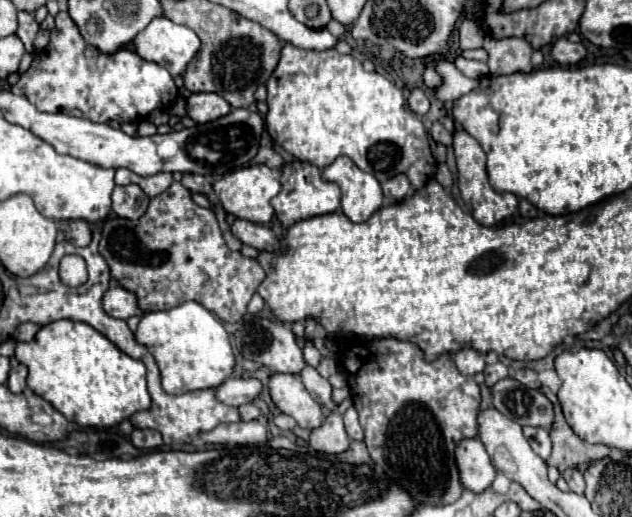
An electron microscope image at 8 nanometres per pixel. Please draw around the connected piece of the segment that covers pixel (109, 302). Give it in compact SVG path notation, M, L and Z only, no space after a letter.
M113 285L105 297L103 297L103 307L105 311L115 317L115 319L129 319L133 315L143 315L145 311L139 307L139 301L135 297L135 293L119 287L119 285Z

